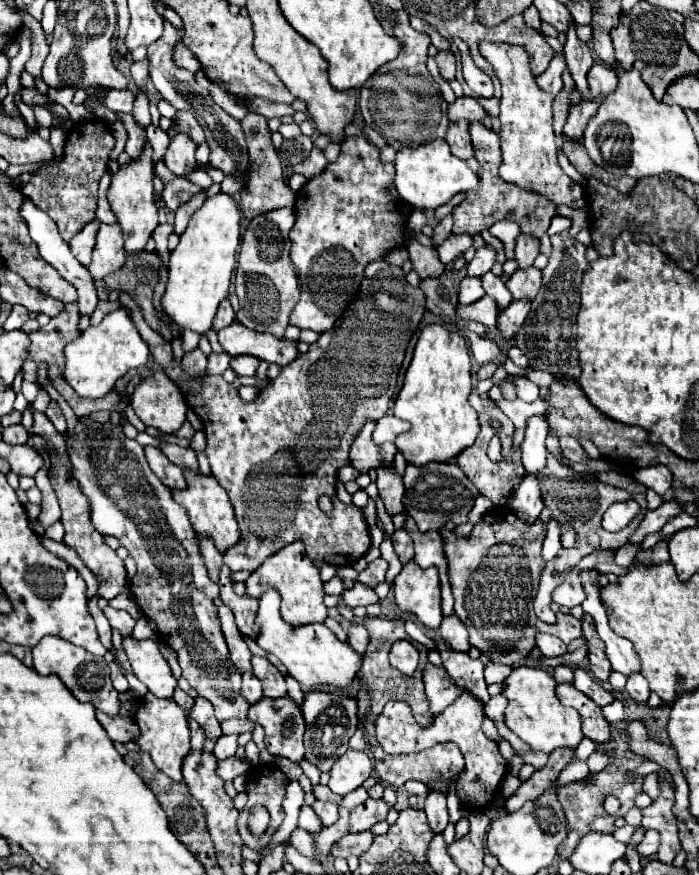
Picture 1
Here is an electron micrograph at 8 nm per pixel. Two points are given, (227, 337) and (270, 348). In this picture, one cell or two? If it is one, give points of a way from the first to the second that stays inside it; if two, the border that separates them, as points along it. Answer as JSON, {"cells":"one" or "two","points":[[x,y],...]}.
{"cells":"one","points":[[248,341]]}

